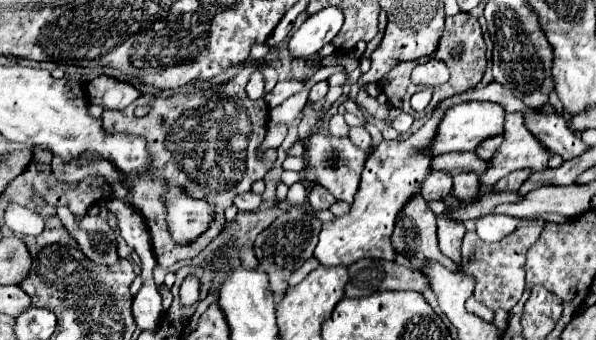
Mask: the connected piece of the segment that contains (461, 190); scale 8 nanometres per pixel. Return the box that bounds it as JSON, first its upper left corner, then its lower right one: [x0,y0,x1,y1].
[454,173,480,201]

